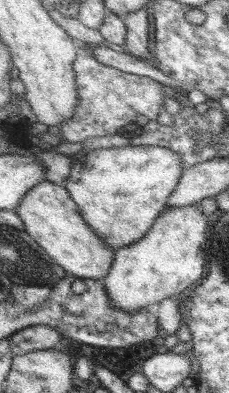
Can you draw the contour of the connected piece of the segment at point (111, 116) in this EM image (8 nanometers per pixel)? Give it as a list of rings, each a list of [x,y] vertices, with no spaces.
[[[82,47],[77,51],[73,71],[77,84],[75,113],[56,128],[56,133],[60,132],[69,143],[81,143],[89,137],[115,135],[121,127],[135,123],[139,115],[147,117],[149,121],[156,120],[164,108],[166,95],[161,83],[149,77],[139,77],[107,67],[99,63],[89,49]]]

